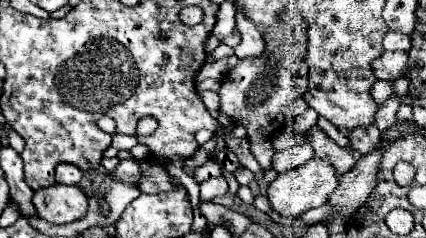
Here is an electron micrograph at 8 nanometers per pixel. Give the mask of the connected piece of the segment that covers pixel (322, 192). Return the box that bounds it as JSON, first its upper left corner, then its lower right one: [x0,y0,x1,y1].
[266,158,338,220]

